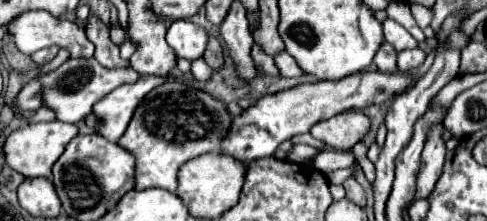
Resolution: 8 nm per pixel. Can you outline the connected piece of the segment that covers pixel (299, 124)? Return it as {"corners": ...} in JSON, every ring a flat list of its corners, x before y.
{"corners":[[360,72,338,82,316,82,316,84,300,84,290,90,282,90,270,96,260,98,248,110,232,120,228,134,220,142,220,152,228,154,242,164,252,160,274,156,276,148,300,134,308,134,310,128,320,122,328,120,334,114,346,112,350,108,364,108,372,104,382,104,392,94,404,92,410,86,410,78,404,74,382,74,382,72]]}

